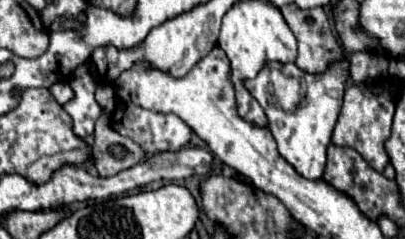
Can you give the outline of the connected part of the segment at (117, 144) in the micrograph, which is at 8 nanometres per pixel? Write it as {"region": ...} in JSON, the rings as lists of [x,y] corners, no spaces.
{"region":[[[109,105],[103,109],[103,117],[95,123],[95,143],[93,143],[93,163],[101,177],[111,177],[131,165],[139,165],[145,159],[145,151],[129,137],[119,135],[109,127]]]}

